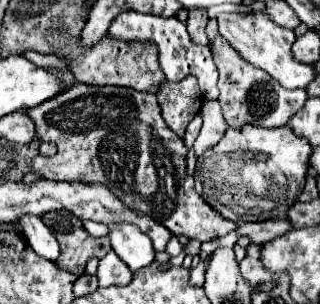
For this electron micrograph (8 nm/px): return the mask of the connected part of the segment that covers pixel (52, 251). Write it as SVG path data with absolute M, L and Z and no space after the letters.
M25 215L17 219L17 223L23 229L23 235L27 243L33 247L33 251L49 261L55 261L59 257L59 243L55 235L49 231L49 227L41 221L37 215Z

